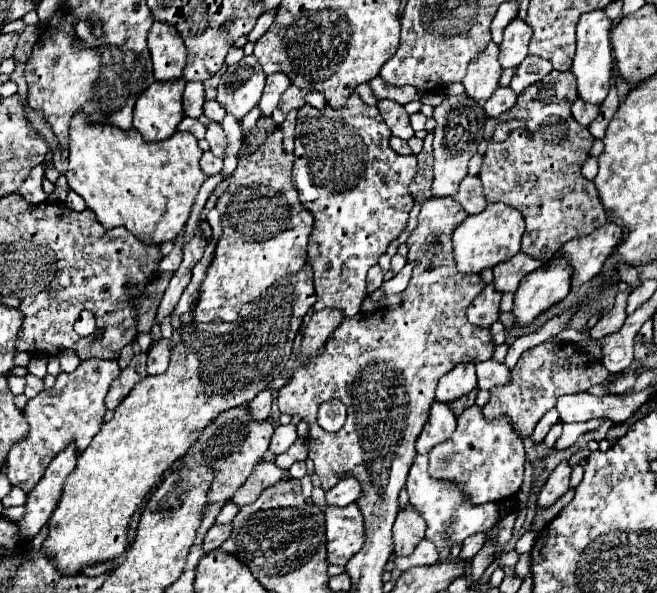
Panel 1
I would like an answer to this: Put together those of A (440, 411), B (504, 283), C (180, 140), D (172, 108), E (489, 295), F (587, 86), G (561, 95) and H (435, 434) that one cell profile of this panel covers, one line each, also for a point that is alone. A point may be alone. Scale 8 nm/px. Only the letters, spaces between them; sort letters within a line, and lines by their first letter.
A H
B
C
D
E
F
G

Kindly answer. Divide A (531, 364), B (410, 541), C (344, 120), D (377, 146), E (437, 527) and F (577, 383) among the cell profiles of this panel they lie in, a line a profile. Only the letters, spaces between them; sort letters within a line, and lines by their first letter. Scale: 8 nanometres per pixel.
A F
B
C D
E

